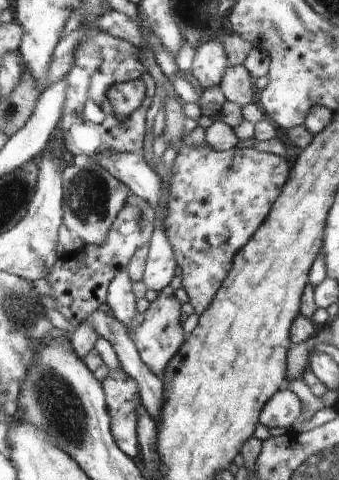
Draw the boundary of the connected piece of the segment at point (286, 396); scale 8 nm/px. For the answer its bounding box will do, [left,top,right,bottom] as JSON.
[260,389,303,430]

